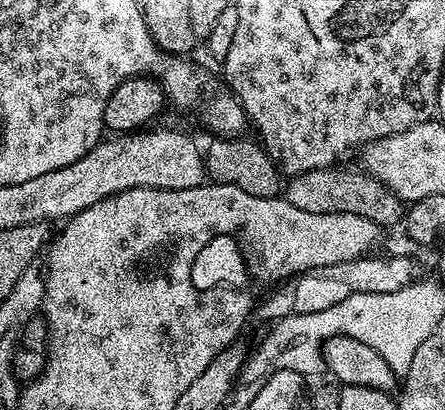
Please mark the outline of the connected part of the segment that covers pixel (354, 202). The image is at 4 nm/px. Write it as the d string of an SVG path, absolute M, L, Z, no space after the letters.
M345 166L307 170L284 185L284 199L289 200L291 206L299 206L299 210L307 210L307 214L359 214L382 226L400 225L403 220L403 201L368 172L356 171L348 172Z

